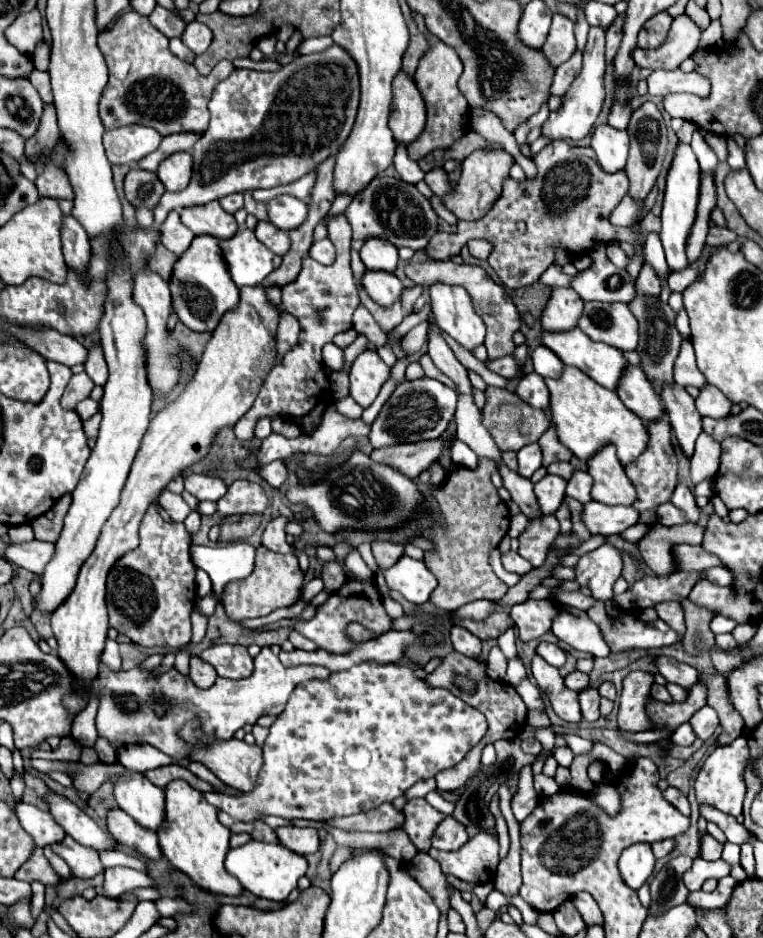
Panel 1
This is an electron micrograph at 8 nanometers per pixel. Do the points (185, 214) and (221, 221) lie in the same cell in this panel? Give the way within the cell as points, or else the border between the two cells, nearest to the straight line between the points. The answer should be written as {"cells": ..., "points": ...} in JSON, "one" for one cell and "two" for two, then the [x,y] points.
{"cells":"one","points":[[214,229]]}

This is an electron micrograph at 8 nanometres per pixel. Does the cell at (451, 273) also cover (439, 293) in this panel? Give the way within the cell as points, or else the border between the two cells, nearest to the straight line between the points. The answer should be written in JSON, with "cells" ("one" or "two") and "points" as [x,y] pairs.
{"cells":"two","points":[[427,288],[437,282],[464,287],[472,300],[474,311],[484,320],[486,326],[484,344]]}

